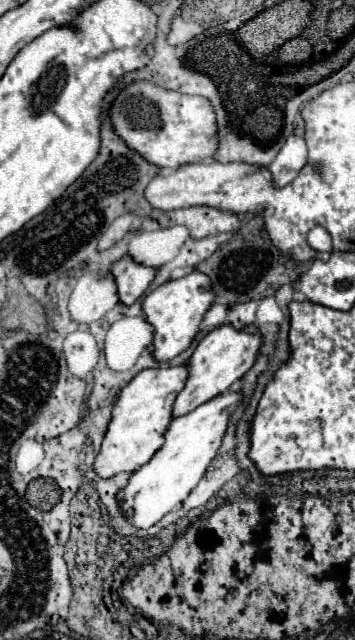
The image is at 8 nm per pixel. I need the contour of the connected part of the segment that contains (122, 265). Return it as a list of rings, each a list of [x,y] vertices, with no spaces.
[[[124,255],[112,265],[112,275],[116,277],[120,301],[124,305],[132,305],[146,293],[146,289],[154,281],[156,267],[136,263],[130,255]]]

